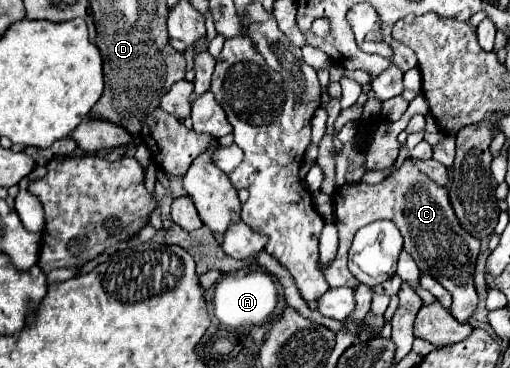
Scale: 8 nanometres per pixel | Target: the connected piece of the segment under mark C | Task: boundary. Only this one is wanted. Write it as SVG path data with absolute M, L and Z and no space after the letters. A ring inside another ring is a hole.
M403 162L403 166L385 178L383 182L369 186L369 184L345 184L339 186L333 194L333 206L335 206L335 226L339 230L339 248L335 254L335 260L329 262L329 266L323 266L319 262L319 270L323 272L327 284L331 288L349 286L355 288L359 282L347 268L347 252L351 246L351 238L355 232L376 220L391 220L399 228L405 244L403 248L415 258L419 270L423 274L431 274L437 278L453 296L451 314L459 322L469 322L469 318L475 314L479 296L475 292L473 284L473 270L475 260L479 254L479 240L463 230L459 224L453 206L447 196L447 188L435 186L431 180L423 178L411 162Z

